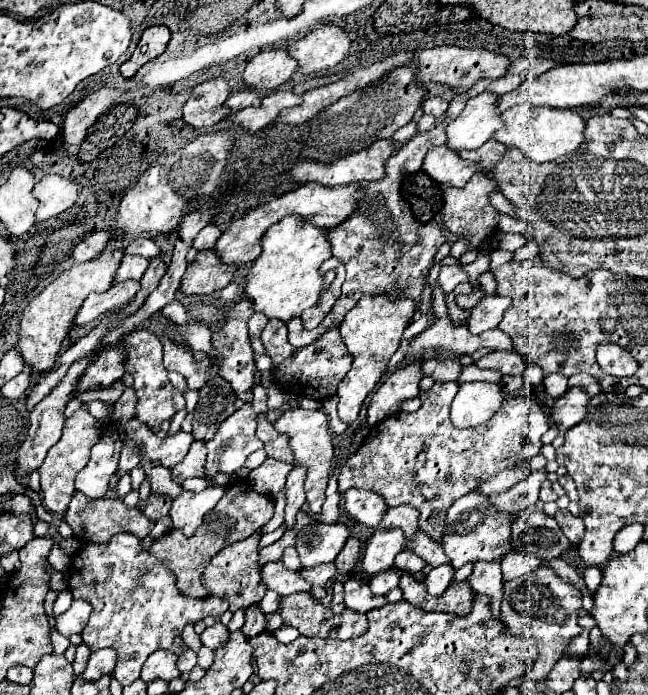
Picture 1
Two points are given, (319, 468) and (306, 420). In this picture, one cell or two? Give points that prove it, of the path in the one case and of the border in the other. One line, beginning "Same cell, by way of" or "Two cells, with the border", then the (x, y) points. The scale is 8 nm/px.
Same cell, by way of (309, 444)

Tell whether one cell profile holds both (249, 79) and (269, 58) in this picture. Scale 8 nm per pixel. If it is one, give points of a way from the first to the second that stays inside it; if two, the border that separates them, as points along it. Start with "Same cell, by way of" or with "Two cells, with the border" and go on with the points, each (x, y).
Same cell, by way of (260, 68)

